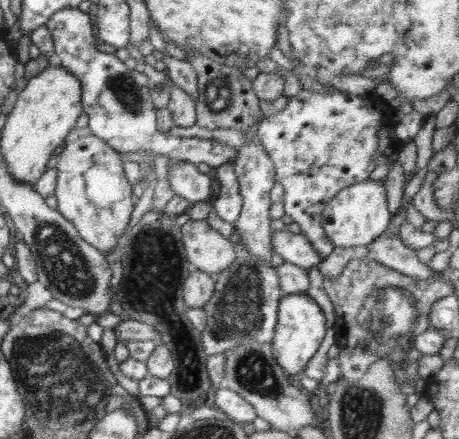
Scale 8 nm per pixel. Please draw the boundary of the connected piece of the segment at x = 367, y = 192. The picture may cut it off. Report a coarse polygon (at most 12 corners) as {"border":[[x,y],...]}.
{"border":[[365,180],[326,203],[335,247],[368,246],[392,219],[384,182]]}

